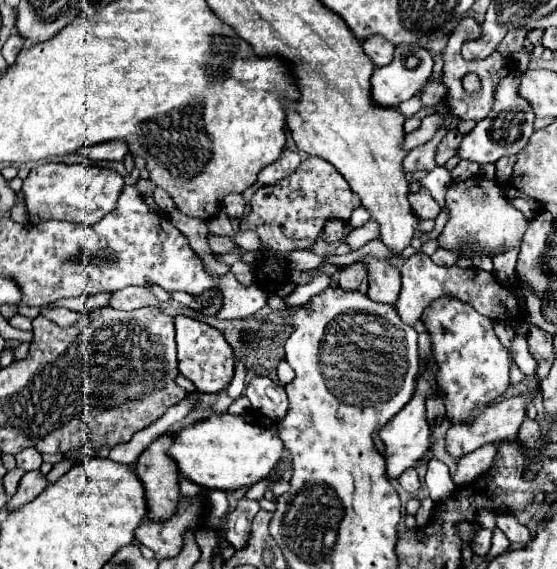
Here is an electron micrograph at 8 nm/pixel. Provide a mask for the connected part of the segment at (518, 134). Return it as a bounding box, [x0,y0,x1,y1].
[456,70,534,164]

